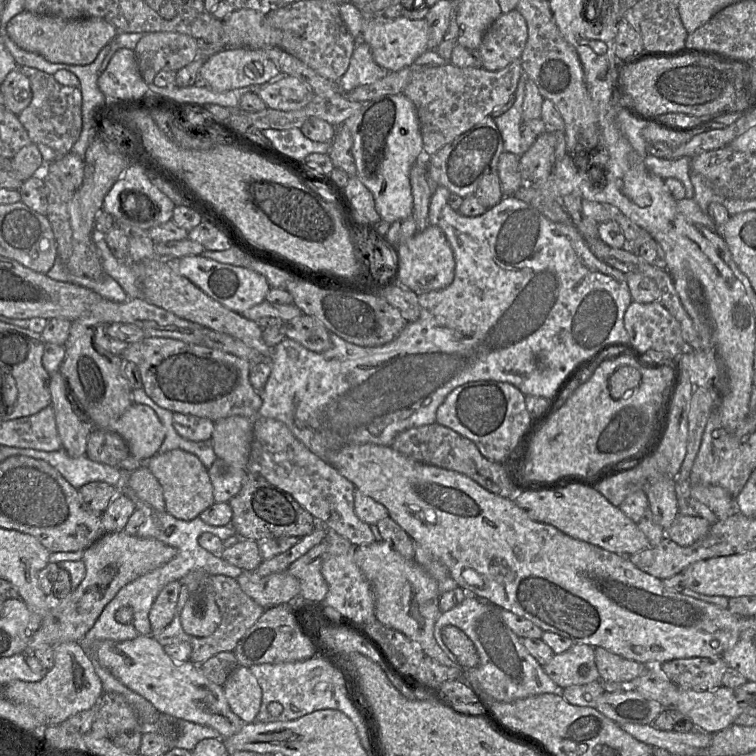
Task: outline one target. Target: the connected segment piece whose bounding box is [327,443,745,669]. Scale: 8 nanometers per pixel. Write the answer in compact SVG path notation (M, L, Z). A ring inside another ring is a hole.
M377 444L347 445L341 448L334 456L327 460L342 476L348 479L356 489L364 495L374 499L385 506L388 516L395 521L412 539L412 541L424 549L433 558L447 567L451 577L468 594L478 598L485 598L492 604L524 617L543 631L554 632L572 640L573 644L586 644L593 648L603 647L608 651L634 660L647 666L659 669L661 663L673 659L692 657L718 657L724 651L732 647L739 638L741 632L741 619L729 611L715 604L705 602L666 588L661 579L658 579L637 568L627 556L620 556L590 543L572 538L552 525L542 523L531 518L523 509L518 507L509 498L498 496L481 487L469 477L444 468L424 464L411 459L396 451L392 446Z

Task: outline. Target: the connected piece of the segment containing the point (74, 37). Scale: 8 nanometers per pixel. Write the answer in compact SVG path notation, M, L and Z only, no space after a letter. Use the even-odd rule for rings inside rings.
M23 10L7 24L7 34L20 48L41 55L51 63L91 64L102 48L110 44L118 30L102 18L68 20L53 15L38 15Z

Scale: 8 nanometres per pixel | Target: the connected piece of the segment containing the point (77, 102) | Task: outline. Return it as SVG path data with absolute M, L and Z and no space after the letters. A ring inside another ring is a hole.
M18 65L17 68L29 79L32 90L31 103L17 115L31 141L37 145L46 145L58 155L71 152L82 130L82 93L80 87L62 85L56 81L53 75L36 68Z

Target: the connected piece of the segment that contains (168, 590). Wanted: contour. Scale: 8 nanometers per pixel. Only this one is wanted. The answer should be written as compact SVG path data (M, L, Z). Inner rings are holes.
M181 581L170 582L154 600L149 611L152 633L162 632L172 622L181 585Z

